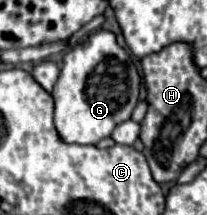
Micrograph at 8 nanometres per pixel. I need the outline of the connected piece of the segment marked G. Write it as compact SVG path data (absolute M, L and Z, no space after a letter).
M96 31L82 43L64 53L64 63L56 87L52 91L56 109L54 125L66 143L96 145L100 139L110 137L114 127L128 121L136 103L140 101L140 73L130 63L130 55L118 45L112 31Z

